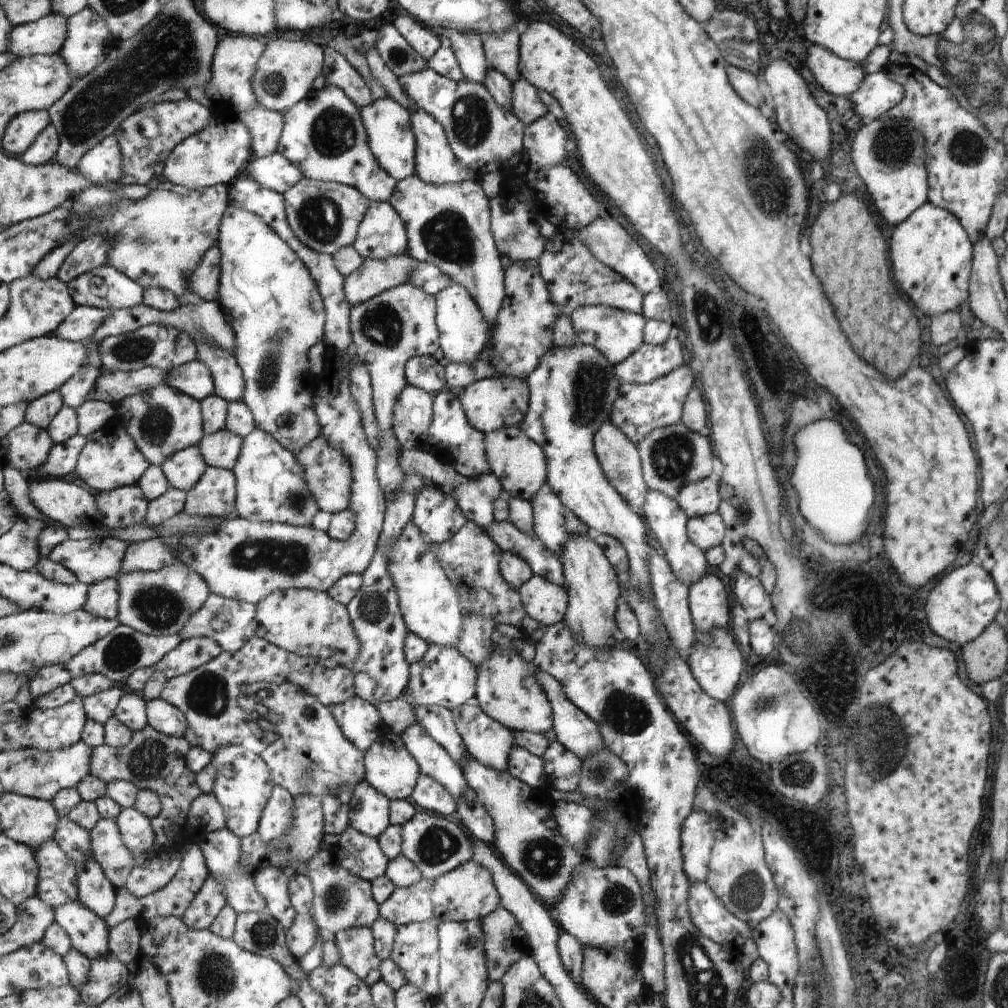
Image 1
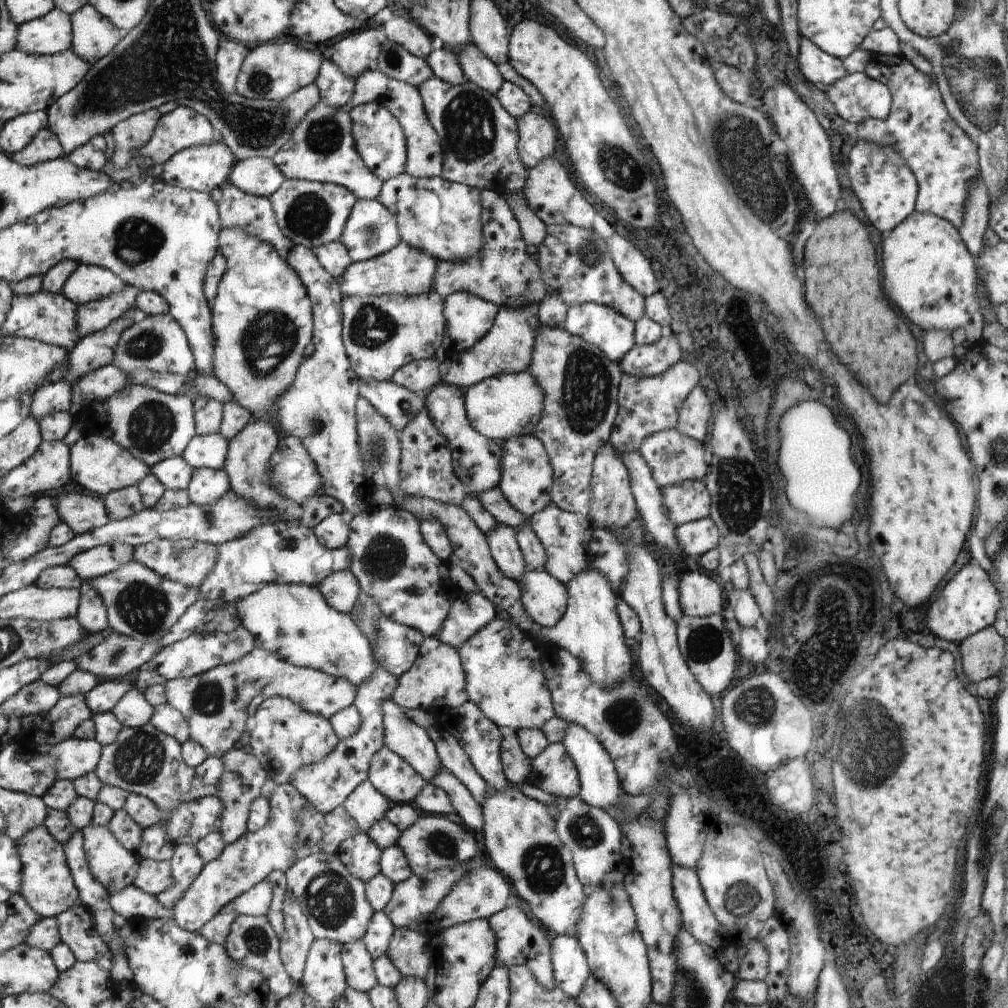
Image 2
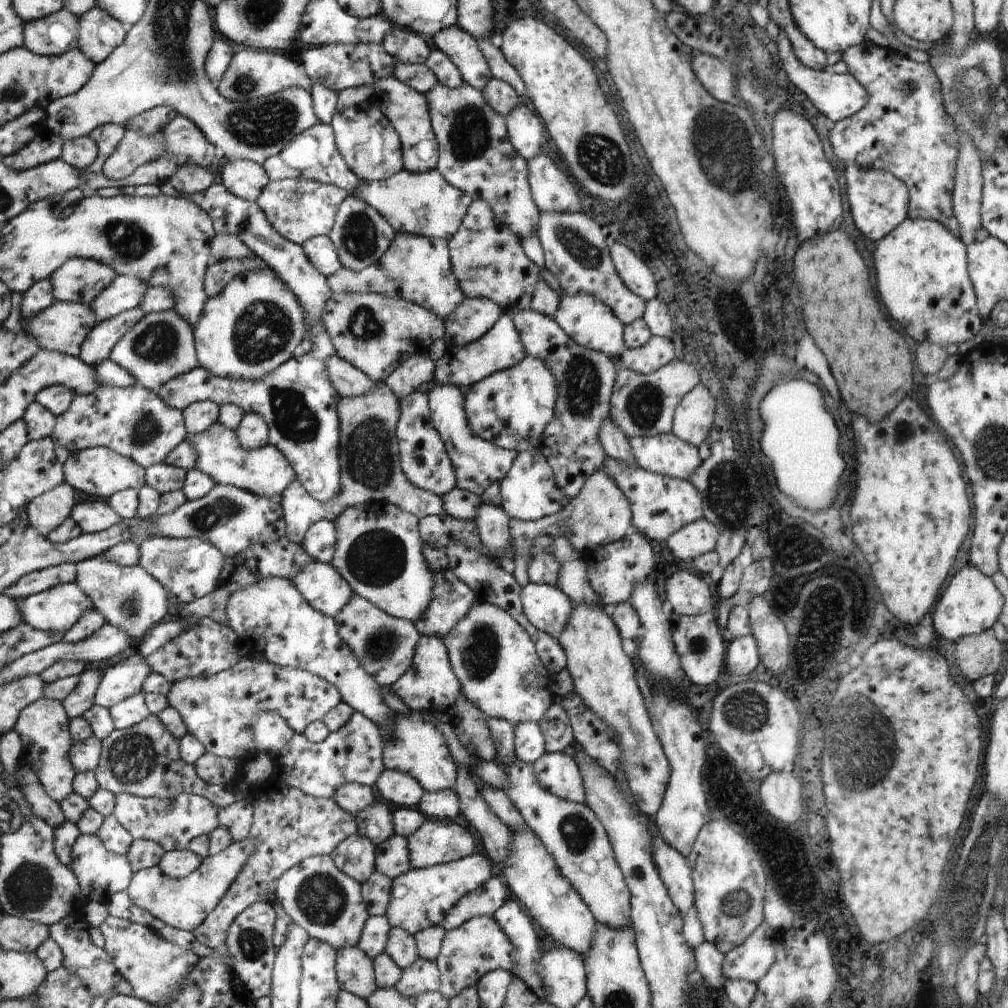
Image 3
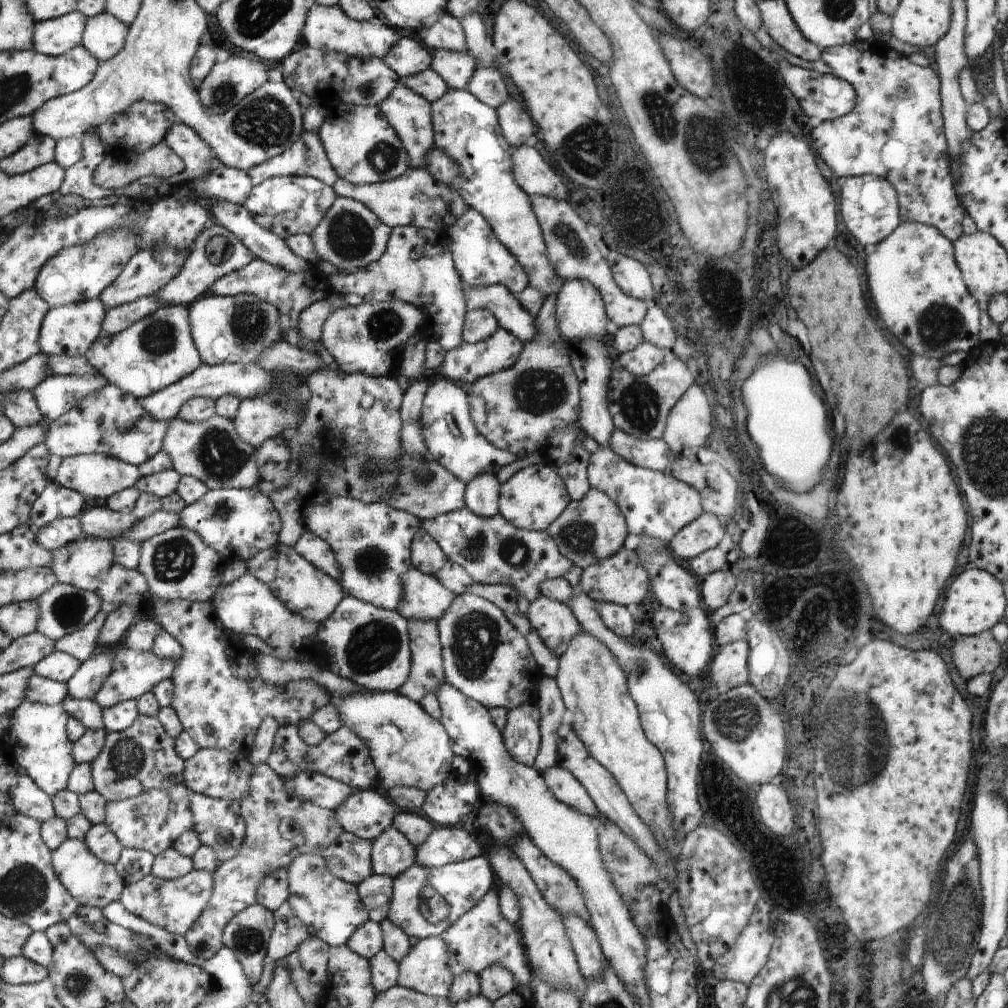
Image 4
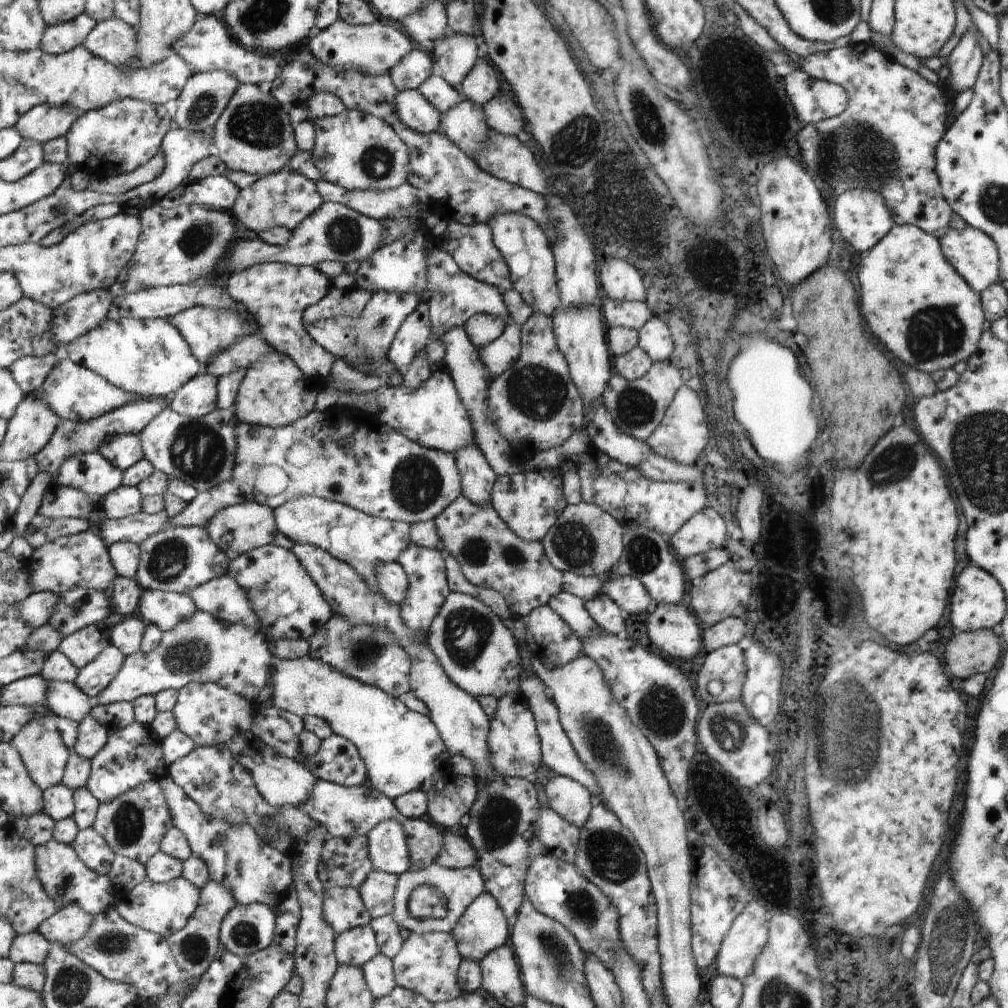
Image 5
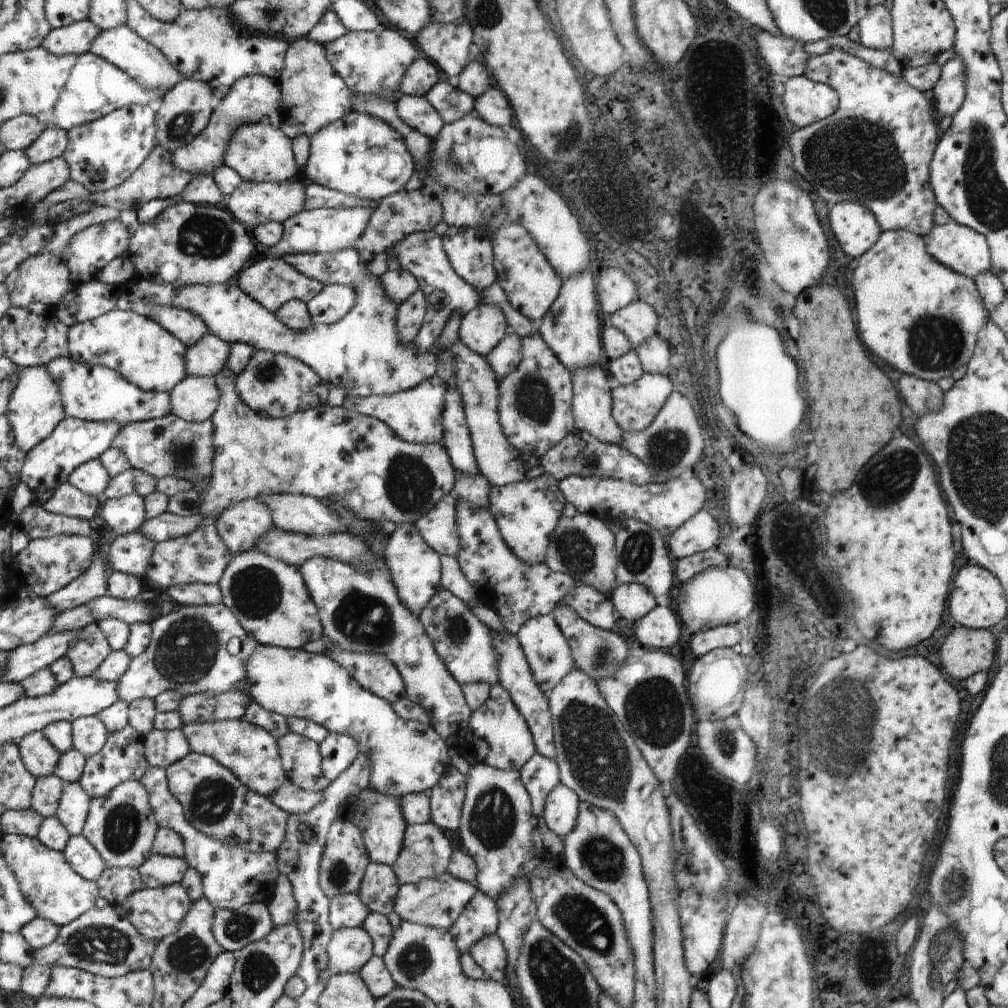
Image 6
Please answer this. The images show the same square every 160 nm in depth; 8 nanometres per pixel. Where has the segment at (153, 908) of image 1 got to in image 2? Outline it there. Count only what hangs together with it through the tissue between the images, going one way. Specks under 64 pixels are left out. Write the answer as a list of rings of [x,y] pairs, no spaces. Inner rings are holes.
[[[178,845],[169,863],[173,885],[156,898],[162,906],[172,909],[174,903],[181,898],[188,887],[192,886],[193,880],[204,870],[206,862],[197,851],[196,846]]]

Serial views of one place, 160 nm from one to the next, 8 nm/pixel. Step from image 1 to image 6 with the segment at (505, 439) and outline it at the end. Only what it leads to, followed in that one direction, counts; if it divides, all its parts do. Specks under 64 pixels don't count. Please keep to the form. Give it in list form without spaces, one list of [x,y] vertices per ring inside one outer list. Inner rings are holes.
[[[545,473],[537,479],[507,484],[504,487],[491,486],[489,502],[489,511],[512,554],[531,565],[545,563],[549,536],[563,516],[564,500],[559,481]]]

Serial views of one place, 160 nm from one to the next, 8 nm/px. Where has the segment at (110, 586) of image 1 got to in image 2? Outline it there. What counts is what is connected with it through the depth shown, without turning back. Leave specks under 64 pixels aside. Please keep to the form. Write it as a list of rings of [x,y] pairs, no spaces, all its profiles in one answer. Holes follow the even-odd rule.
[[[84,580],[80,588],[81,604],[75,614],[81,626],[88,634],[101,633],[109,629],[108,609],[101,596],[92,588],[90,582]]]

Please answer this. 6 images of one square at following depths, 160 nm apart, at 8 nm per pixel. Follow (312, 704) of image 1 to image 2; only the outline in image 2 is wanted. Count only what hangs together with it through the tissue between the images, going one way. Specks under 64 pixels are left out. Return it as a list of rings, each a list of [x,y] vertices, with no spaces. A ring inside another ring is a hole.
[[[277,694],[264,699],[257,707],[255,721],[256,725],[250,729],[250,752],[258,759],[267,778],[278,784],[288,783],[298,768],[323,759],[339,743],[329,720],[310,714],[301,705]]]

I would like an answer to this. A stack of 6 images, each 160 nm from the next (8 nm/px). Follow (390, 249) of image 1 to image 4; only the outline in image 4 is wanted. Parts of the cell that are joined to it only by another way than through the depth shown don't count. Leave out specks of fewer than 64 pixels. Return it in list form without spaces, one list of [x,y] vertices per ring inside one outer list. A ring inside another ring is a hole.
[[[338,197],[338,204],[329,209],[330,212],[325,212],[320,224],[308,235],[319,259],[328,260],[330,264],[342,270],[354,270],[376,263],[385,254],[392,229],[371,209],[366,208],[365,204],[346,197]]]

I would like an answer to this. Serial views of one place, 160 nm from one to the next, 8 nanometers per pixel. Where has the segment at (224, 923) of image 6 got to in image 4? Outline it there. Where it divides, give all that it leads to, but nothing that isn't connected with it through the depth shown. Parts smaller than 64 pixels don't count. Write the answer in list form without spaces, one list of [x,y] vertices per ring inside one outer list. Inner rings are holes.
[[[258,903],[246,907],[229,920],[224,930],[225,947],[235,952],[251,985],[262,976],[262,960],[276,928],[276,915]]]

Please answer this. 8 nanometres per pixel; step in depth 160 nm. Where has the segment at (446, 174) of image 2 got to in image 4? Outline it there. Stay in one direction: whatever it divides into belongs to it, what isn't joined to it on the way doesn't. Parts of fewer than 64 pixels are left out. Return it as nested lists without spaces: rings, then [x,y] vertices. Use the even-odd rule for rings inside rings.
[[[448,89],[432,103],[432,115],[436,144],[461,168],[461,188],[458,192],[468,208],[477,210],[489,221],[498,240],[517,257],[525,269],[530,287],[536,287],[545,297],[557,294],[565,281],[557,275],[548,257],[548,245],[533,211],[530,196],[514,180],[512,147],[501,130],[496,109],[478,100],[468,90]]]

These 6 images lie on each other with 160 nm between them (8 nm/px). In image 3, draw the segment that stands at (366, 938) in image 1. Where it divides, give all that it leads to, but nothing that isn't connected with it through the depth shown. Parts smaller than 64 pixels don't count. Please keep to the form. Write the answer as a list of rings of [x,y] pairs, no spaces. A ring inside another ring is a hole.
[[[344,947],[337,950],[335,971],[338,984],[342,991],[368,1000],[377,990],[376,968],[373,959],[355,947]]]

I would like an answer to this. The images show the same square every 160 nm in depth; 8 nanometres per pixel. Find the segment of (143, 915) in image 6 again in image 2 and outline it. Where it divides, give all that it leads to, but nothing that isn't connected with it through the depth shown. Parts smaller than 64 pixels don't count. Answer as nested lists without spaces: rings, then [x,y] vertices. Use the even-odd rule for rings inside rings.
[[[271,778],[261,786],[261,795],[267,797],[271,810],[266,826],[260,831],[244,833],[226,846],[217,859],[205,863],[192,886],[174,903],[173,918],[188,932],[199,932],[230,901],[262,882],[273,871],[286,872],[296,862],[295,850],[302,844],[298,838],[301,830],[299,812],[305,805],[305,798],[292,784],[278,784]],[[142,859],[140,860],[133,885],[157,897],[173,885],[173,878],[170,872],[171,866],[169,861],[156,862],[150,859]]]

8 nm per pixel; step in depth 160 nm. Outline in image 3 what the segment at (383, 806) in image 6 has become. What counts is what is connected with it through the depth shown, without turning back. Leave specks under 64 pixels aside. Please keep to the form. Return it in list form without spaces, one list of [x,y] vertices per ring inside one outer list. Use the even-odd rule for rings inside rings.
[[[394,833],[383,844],[376,845],[375,871],[391,880],[400,878],[412,868],[409,860],[409,841],[407,837]]]

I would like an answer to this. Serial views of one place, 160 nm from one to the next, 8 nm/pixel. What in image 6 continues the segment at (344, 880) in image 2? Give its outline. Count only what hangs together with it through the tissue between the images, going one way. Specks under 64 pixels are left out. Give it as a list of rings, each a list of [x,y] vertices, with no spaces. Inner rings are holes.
[[[357,893],[338,895],[329,899],[329,921],[335,931],[339,928],[360,927],[370,914]]]

